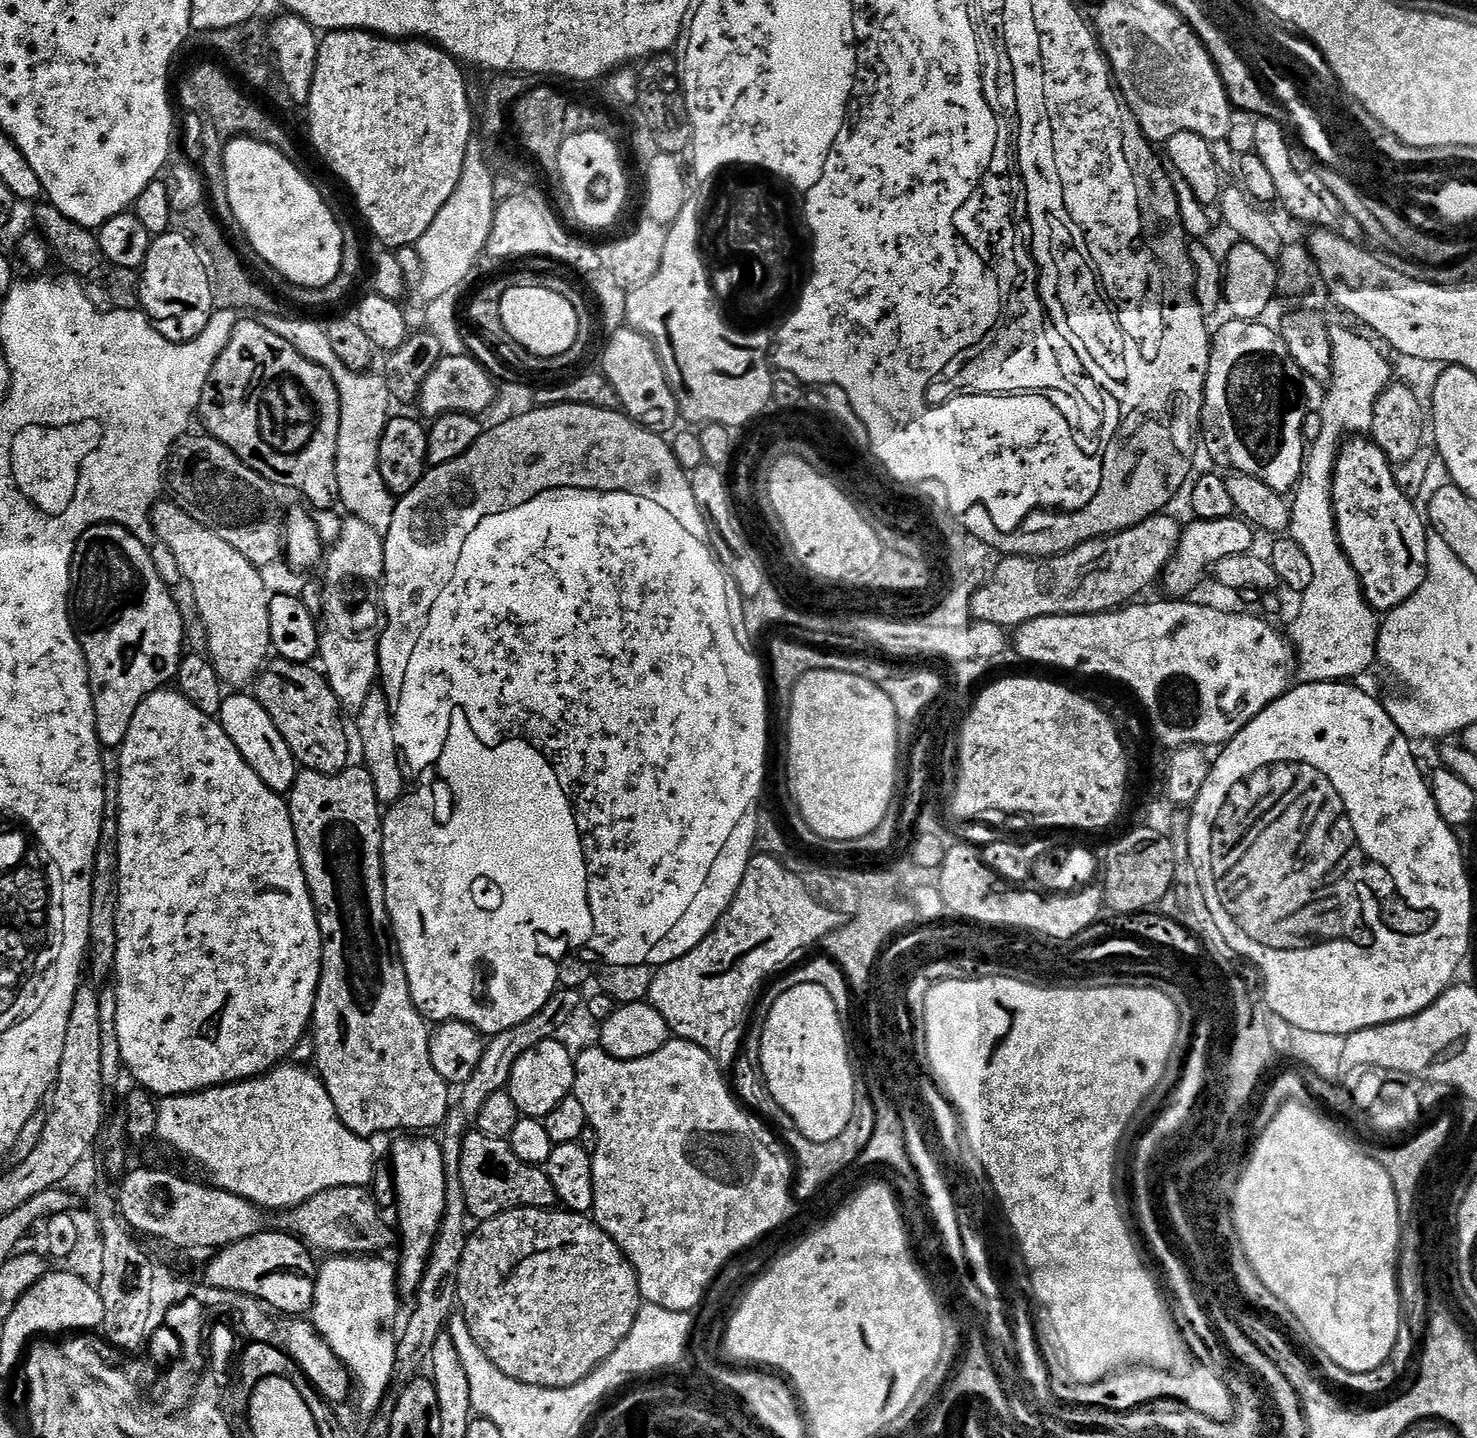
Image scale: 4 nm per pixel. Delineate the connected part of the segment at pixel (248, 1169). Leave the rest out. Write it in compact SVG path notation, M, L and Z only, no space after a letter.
M288 1067L274 1068L255 1080L241 1080L239 1084L226 1084L218 1088L207 1088L204 1092L189 1095L186 1100L189 1112L184 1108L180 1108L176 1112L177 1122L184 1125L174 1125L172 1133L170 1133L170 1140L175 1144L180 1144L179 1155L184 1158L189 1156L190 1159L197 1160L216 1179L213 1180L215 1187L222 1188L226 1192L232 1192L235 1196L241 1196L242 1199L248 1200L253 1206L263 1206L265 1209L280 1208L279 1210L287 1210L296 1208L302 1202L314 1198L314 1194L322 1194L331 1188L362 1188L371 1185L372 1148L368 1145L371 1143L363 1137L355 1136L342 1123L338 1113L336 1113L335 1103L331 1101L326 1086L315 1071L310 1070L310 1072L307 1072L304 1068Z

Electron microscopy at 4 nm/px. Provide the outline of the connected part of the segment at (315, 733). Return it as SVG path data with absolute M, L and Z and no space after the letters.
M281 659L275 663L269 663L255 681L256 699L270 714L274 726L278 726L278 734L282 734L286 746L290 746L292 756L301 769L320 772L324 776L341 773L350 764L348 732L344 729L346 720L340 702L327 679L312 666L290 664Z

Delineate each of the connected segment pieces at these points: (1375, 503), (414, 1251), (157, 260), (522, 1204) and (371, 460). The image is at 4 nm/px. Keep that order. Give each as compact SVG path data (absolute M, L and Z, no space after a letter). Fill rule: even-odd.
M1356 436L1341 445L1332 478L1340 546L1359 576L1365 600L1380 614L1409 600L1427 576L1428 526L1405 491L1398 488L1394 474L1381 448L1367 437Z
M402 1136L392 1144L392 1176L396 1179L396 1212L400 1215L400 1232L398 1228L398 1244L404 1249L400 1252L398 1263L398 1288L409 1298L415 1297L420 1284L423 1282L424 1271L431 1258L432 1248L435 1246L436 1236L439 1234L440 1224L446 1210L446 1171L443 1169L442 1150L430 1150L427 1139L414 1136Z
M169 230L157 235L149 243L148 253L140 269L139 300L141 311L147 313L156 324L170 322L176 318L178 332L183 341L196 338L209 324L215 312L210 292L206 266L191 240L182 236L179 230Z
M479 1134L467 1135L464 1139L464 1149L468 1152L468 1160L462 1158L461 1182L465 1188L466 1207L473 1217L476 1215L478 1219L484 1220L487 1216L500 1216L507 1208L552 1210L557 1207L555 1188L547 1171L543 1167L532 1167L522 1163L505 1141L489 1140L487 1136Z
M279 318L272 332L284 341L290 342L292 346L308 361L312 361L328 371L332 376L332 381L336 387L336 393L339 396L339 432L337 442L337 456L335 468L339 488L339 503L345 507L352 515L362 518L372 529L376 530L380 536L388 533L389 529L394 526L394 517L398 514L396 508L395 495L385 484L385 480L380 470L380 444L387 423L390 421L390 406L392 399L389 394L388 382L385 377L372 376L373 373L358 373L350 371L348 367L343 366L338 361L338 356L331 349L331 343L327 331L312 322L286 322L285 319Z

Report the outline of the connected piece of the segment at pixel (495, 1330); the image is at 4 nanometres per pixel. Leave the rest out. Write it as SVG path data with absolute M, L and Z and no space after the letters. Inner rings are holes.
M552 1210L541 1220L536 1220L533 1224L520 1224L513 1232L492 1232L488 1236L488 1240L492 1244L508 1244L505 1248L495 1248L492 1244L479 1244L476 1238L469 1239L466 1246L465 1256L461 1262L461 1272L458 1274L459 1303L468 1312L466 1319L470 1334L473 1335L474 1342L485 1352L486 1358L490 1360L504 1375L508 1375L511 1379L520 1383L528 1384L530 1387L542 1388L568 1388L582 1382L590 1375L601 1363L608 1360L614 1354L617 1346L627 1338L631 1328L634 1326L636 1316L642 1307L642 1297L640 1295L640 1287L638 1286L638 1277L636 1271L632 1268L624 1252L617 1244L605 1234L603 1228L591 1219L585 1218L580 1214L573 1214L567 1210ZM496 1304L500 1304L500 1308L504 1308L504 1312L512 1312L512 1316L504 1316L504 1320L496 1320L496 1316L488 1316L488 1312L492 1312L492 1308L496 1308Z

